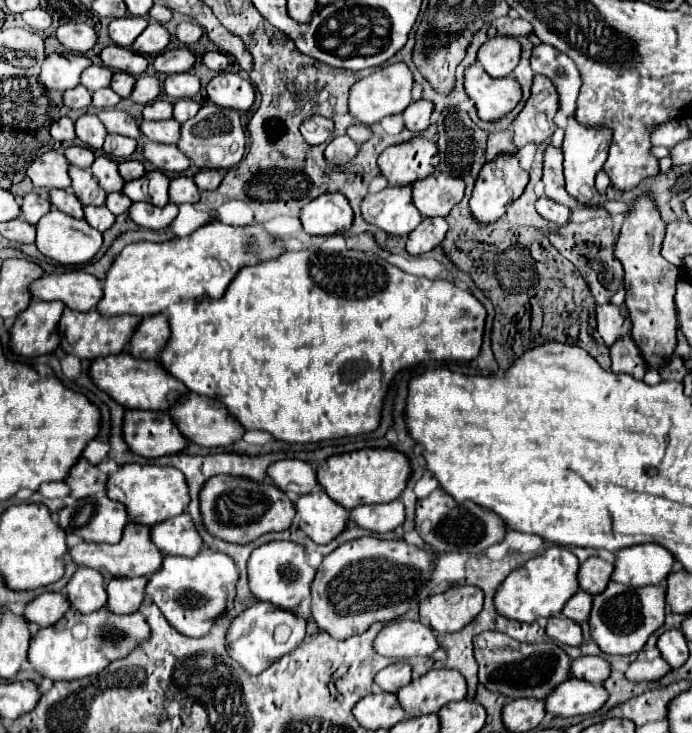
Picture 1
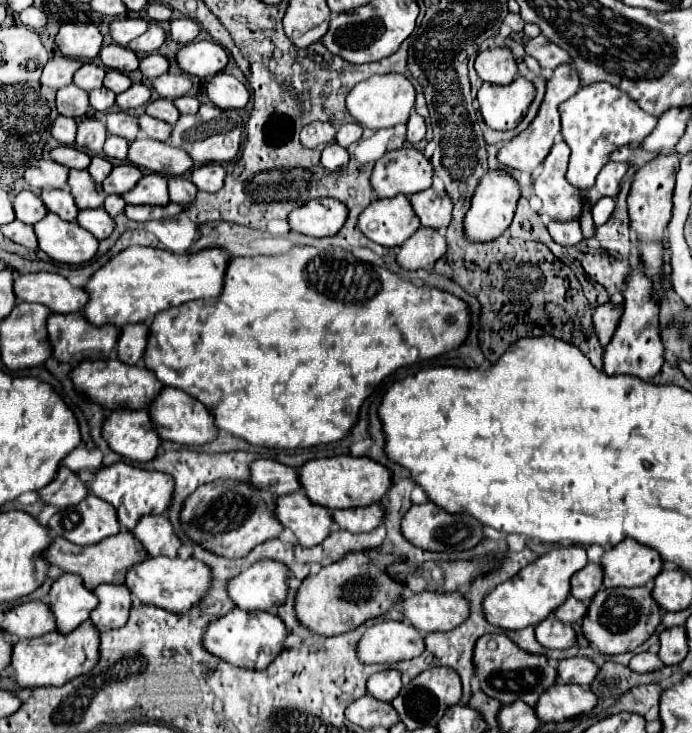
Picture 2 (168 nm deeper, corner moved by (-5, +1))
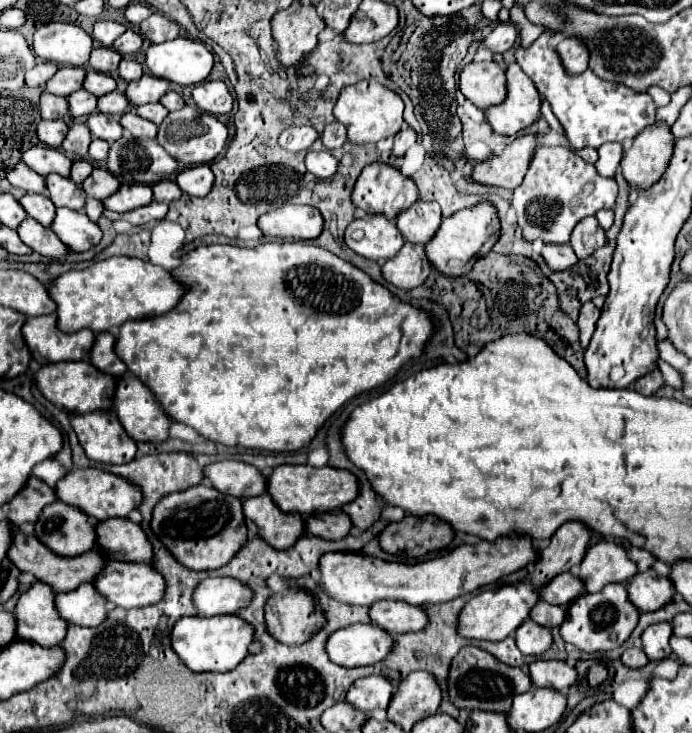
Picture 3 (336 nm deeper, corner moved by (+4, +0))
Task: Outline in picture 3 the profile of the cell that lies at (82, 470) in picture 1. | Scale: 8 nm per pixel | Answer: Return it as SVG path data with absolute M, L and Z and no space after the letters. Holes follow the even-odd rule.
M28 478L24 488L8 502L10 512L8 512L8 522L12 526L20 526L20 524L34 524L42 512L44 506L52 504L54 500L54 488L46 486L42 480L38 478Z

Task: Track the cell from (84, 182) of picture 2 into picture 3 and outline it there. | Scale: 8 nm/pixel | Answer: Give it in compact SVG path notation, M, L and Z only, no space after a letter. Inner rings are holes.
M48 174L46 188L54 206L66 206L70 210L82 212L86 202L86 192L80 188L80 184L70 182L70 178L62 178L60 174Z

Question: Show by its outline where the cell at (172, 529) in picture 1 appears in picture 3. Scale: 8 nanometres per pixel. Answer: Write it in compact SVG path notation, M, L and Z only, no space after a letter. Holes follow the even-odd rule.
M106 518L98 522L96 524L96 544L100 546L102 552L108 554L110 560L150 564L150 558L152 558L152 544L146 540L144 530L126 518Z

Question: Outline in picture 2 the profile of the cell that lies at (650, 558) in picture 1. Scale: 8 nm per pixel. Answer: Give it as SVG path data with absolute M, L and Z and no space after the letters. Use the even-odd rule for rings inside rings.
M623 539L619 545L609 549L601 559L605 577L603 587L641 587L649 581L653 581L663 571L663 559L661 555L647 545L639 545L635 539Z

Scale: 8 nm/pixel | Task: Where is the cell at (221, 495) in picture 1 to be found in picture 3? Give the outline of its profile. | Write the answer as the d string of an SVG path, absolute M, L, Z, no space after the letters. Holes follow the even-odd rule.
M198 484L162 498L154 506L150 528L170 554L190 570L222 568L246 542L242 502L238 498L218 494L218 490L208 484Z

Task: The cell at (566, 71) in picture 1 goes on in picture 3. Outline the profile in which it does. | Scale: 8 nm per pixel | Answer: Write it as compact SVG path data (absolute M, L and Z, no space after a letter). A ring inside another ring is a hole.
M500 22L500 24L496 24L484 36L484 40L480 42L480 46L484 46L490 52L500 52L502 54L502 52L510 50L514 46L514 42L516 42L516 28L514 28L514 24Z

